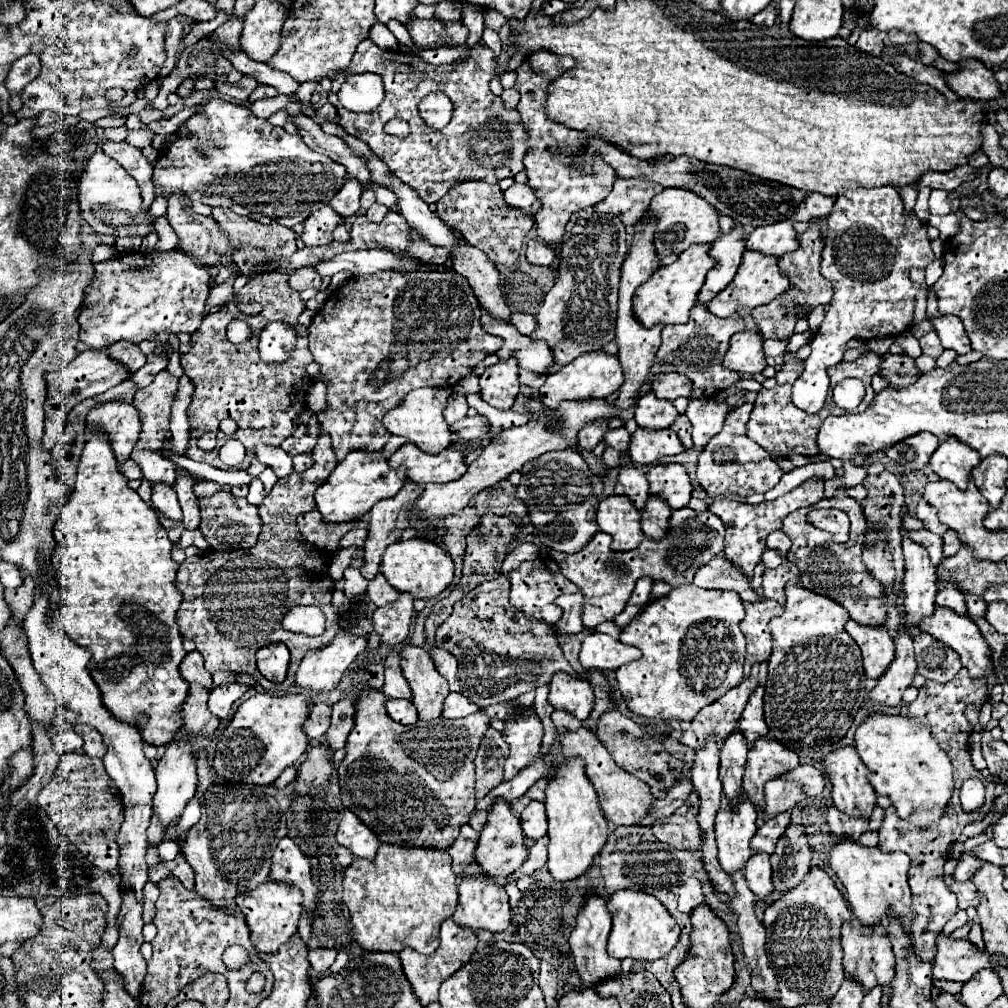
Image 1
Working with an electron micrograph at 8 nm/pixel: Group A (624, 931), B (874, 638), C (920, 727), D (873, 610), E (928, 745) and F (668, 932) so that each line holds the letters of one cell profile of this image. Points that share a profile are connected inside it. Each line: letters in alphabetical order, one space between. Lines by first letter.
A F
B
C E
D

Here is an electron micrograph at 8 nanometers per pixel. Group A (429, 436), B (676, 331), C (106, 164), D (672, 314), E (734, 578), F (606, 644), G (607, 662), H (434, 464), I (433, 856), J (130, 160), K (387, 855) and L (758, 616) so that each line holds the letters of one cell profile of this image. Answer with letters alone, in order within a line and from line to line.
A
B
C
D
E
F G
H
I K
J
L

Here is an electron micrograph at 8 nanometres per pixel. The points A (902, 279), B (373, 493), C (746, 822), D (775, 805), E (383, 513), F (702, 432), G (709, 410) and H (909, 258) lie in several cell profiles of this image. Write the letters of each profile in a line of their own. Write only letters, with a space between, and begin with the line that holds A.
A H
B
C
D
E
F G

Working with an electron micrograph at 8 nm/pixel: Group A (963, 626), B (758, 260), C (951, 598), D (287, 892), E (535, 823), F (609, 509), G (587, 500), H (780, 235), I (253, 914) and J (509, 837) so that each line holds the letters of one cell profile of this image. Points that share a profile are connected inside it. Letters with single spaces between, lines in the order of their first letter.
A
B
C
D I
E
F
G
H
J

